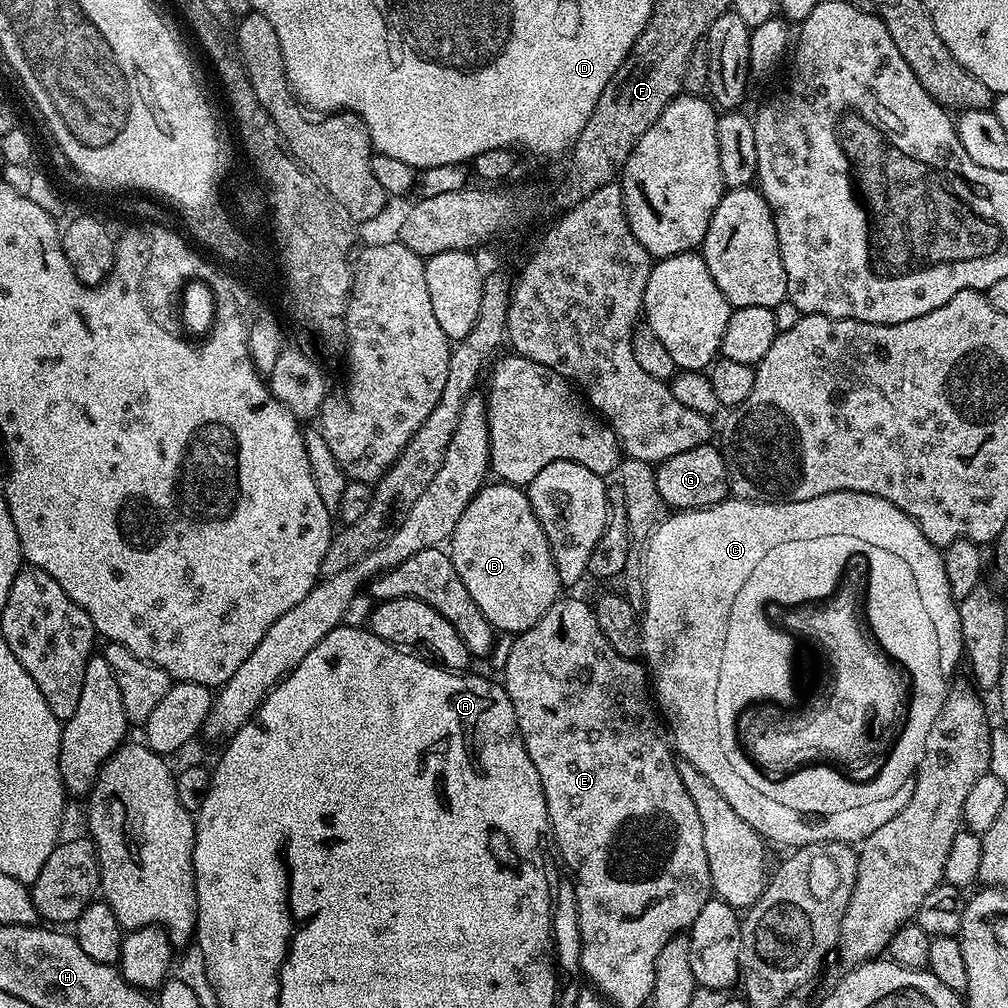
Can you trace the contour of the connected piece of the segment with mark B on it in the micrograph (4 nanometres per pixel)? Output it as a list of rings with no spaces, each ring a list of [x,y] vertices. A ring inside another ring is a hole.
[[[503,482],[485,483],[466,506],[450,537],[450,555],[462,586],[478,602],[493,628],[519,634],[550,610],[562,585],[548,539],[523,487]]]

